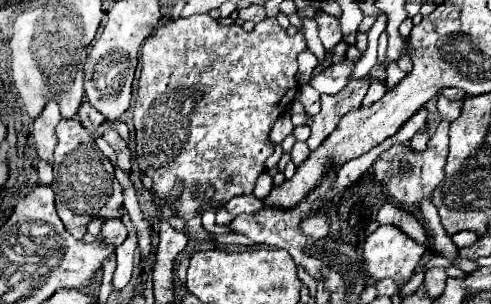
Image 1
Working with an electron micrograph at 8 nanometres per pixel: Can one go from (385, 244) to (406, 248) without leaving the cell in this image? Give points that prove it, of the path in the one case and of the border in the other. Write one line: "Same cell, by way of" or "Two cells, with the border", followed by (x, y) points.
Same cell, by way of (395, 249)

